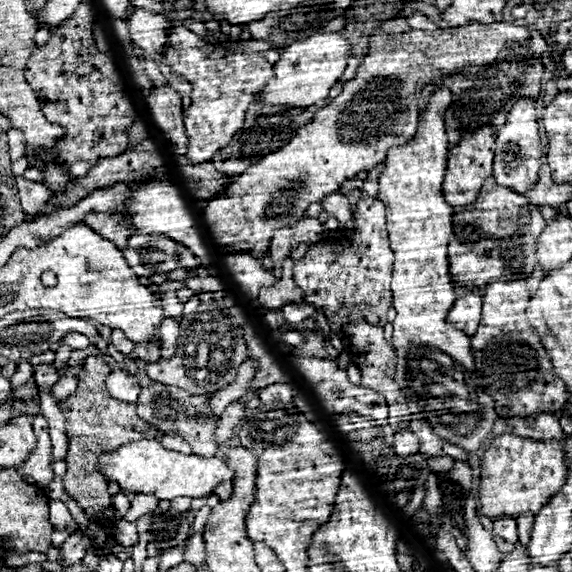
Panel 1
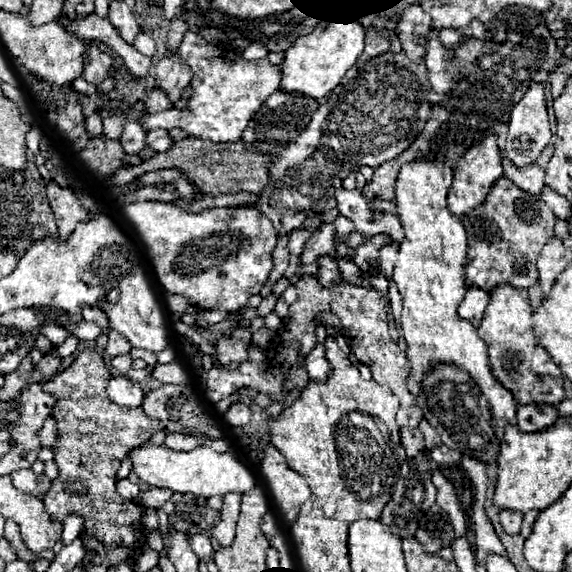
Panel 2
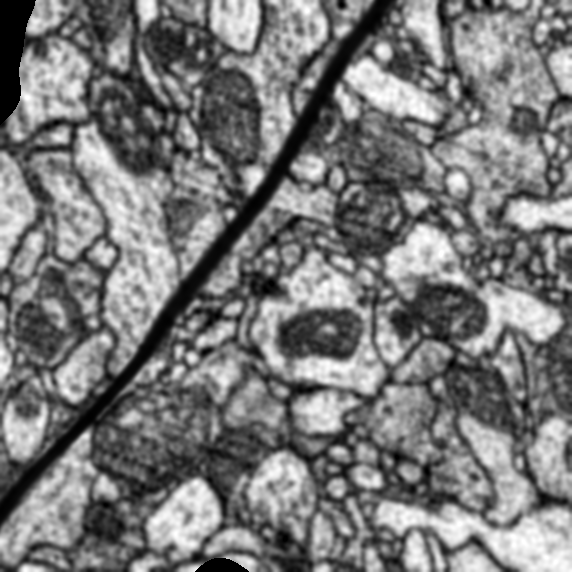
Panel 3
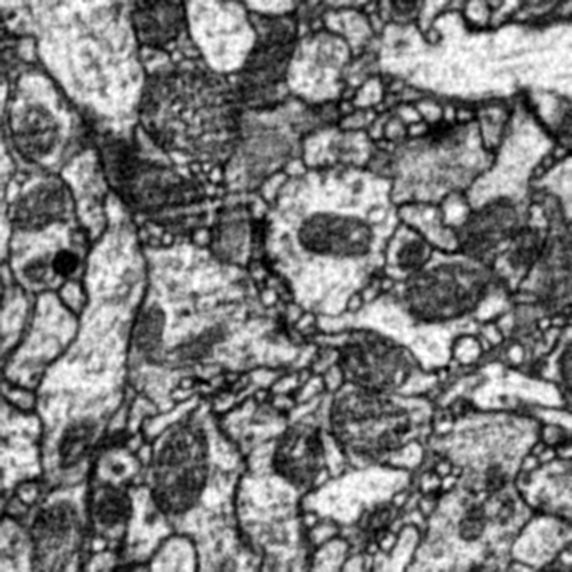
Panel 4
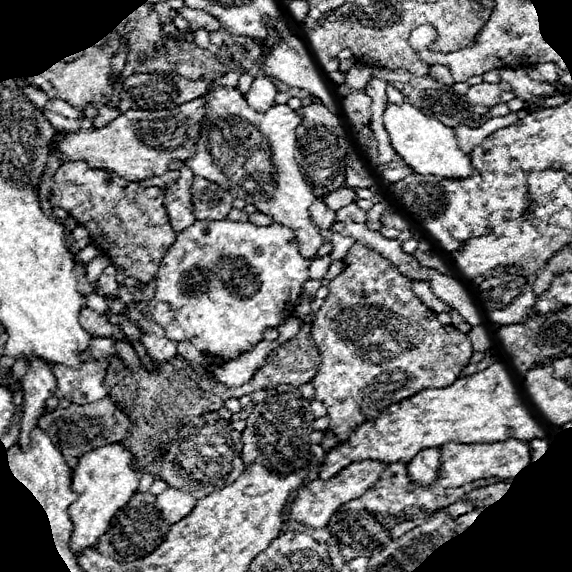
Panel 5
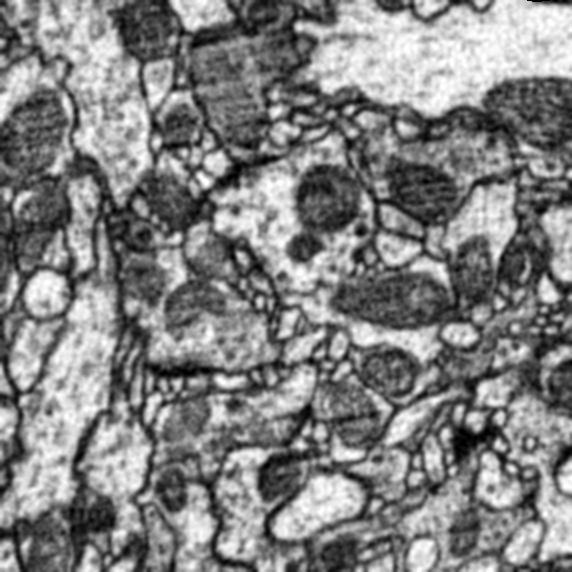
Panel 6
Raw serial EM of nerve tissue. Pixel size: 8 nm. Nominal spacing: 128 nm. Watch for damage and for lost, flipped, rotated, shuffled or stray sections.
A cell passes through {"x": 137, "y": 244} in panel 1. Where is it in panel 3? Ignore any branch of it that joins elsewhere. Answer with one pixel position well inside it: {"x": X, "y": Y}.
{"x": 398, "y": 333}

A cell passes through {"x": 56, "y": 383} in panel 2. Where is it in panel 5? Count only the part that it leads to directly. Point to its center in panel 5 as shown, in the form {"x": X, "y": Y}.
{"x": 376, "y": 21}

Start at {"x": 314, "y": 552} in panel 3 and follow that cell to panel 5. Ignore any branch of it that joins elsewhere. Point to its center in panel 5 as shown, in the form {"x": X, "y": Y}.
{"x": 38, "y": 384}

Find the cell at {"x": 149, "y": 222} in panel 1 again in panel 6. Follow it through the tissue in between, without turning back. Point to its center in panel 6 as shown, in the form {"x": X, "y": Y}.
{"x": 305, "y": 217}

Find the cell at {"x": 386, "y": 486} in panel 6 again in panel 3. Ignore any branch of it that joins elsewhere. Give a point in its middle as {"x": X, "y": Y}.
{"x": 426, "y": 135}

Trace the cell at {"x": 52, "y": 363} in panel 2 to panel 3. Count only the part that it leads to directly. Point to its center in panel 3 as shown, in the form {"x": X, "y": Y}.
{"x": 521, "y": 253}

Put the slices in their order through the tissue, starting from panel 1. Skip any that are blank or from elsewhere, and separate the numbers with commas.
1, 2, 3, 4, 5, 6

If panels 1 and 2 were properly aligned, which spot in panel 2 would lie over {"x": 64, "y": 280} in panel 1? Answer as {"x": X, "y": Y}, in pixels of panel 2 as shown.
{"x": 73, "y": 275}

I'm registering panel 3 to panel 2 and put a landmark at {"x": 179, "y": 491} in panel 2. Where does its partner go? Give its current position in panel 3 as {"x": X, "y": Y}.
{"x": 424, "y": 83}

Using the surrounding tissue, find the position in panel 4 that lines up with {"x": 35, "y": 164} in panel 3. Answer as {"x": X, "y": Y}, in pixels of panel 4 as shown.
{"x": 8, "y": 372}

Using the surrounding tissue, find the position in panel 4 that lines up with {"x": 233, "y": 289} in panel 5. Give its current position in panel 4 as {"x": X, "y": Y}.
{"x": 311, "y": 229}

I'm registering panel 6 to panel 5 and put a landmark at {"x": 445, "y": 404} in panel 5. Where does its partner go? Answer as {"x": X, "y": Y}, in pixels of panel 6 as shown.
{"x": 104, "y": 342}

